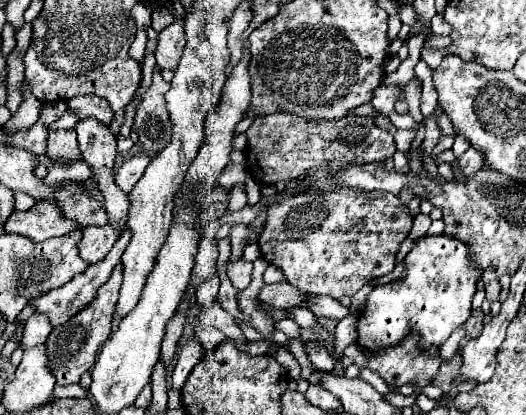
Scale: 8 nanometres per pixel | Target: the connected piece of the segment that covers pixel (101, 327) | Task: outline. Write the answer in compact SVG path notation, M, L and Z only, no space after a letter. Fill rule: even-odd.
M118 262L114 266L108 282L104 282L104 286L100 286L100 290L96 292L96 298L84 310L80 310L80 314L72 316L68 322L64 322L64 326L52 328L52 334L46 340L46 350L48 350L48 366L56 378L56 384L68 386L68 384L80 382L82 372L90 370L92 364L96 362L100 346L108 340L108 336L112 332L110 322L112 322L114 306L118 300L120 284L122 284L122 262Z

